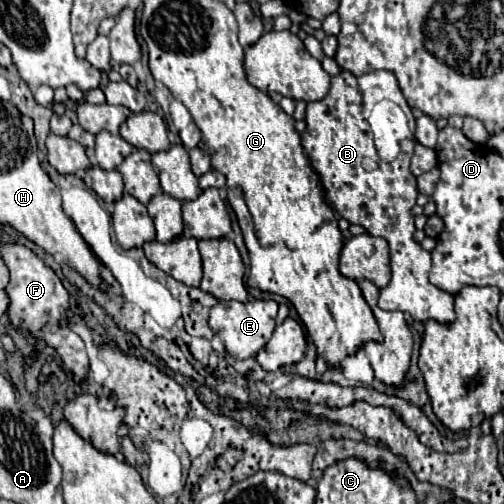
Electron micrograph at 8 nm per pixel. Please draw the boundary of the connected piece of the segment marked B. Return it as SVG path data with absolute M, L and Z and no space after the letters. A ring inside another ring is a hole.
M342 70L338 76L332 76L332 86L326 98L320 102L310 102L306 106L306 132L302 134L302 146L312 162L312 168L320 174L326 198L334 210L350 224L362 224L368 234L388 240L392 280L380 290L378 306L382 310L408 312L414 320L420 322L426 322L430 318L438 322L452 322L456 318L454 296L446 290L440 290L428 280L432 262L430 252L414 240L416 228L412 208L416 206L418 198L416 176L410 172L414 140L404 142L402 152L394 162L380 160L374 148L372 130L366 118L370 116L374 104L382 98L396 102L406 112L408 122L414 122L410 106L404 100L392 72L376 70L354 76L352 72Z

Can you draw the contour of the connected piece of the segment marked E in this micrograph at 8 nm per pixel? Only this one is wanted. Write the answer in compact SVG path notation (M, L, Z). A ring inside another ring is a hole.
M250 298L248 302L218 302L210 310L210 328L220 336L222 344L226 346L226 352L230 352L234 358L250 358L254 356L272 336L276 326L276 312L278 304L274 300L258 300Z

